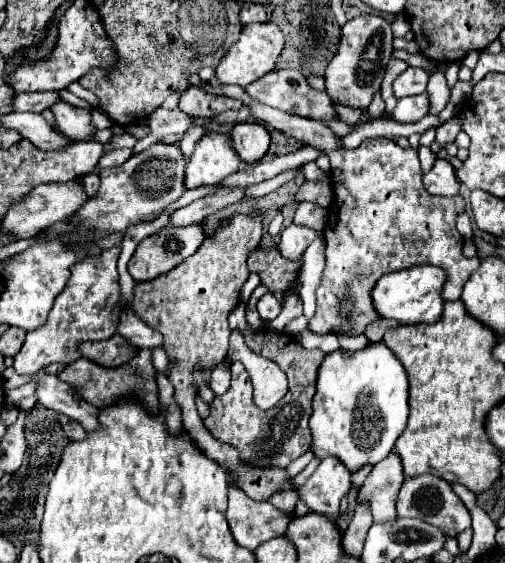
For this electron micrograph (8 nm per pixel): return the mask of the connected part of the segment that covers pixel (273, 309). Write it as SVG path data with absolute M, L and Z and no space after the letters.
M272 294L272 296L262 296L260 300L258 300L258 314L260 314L260 318L262 320L274 320L278 314L280 314L280 310L282 310L282 304L280 304L280 300Z

